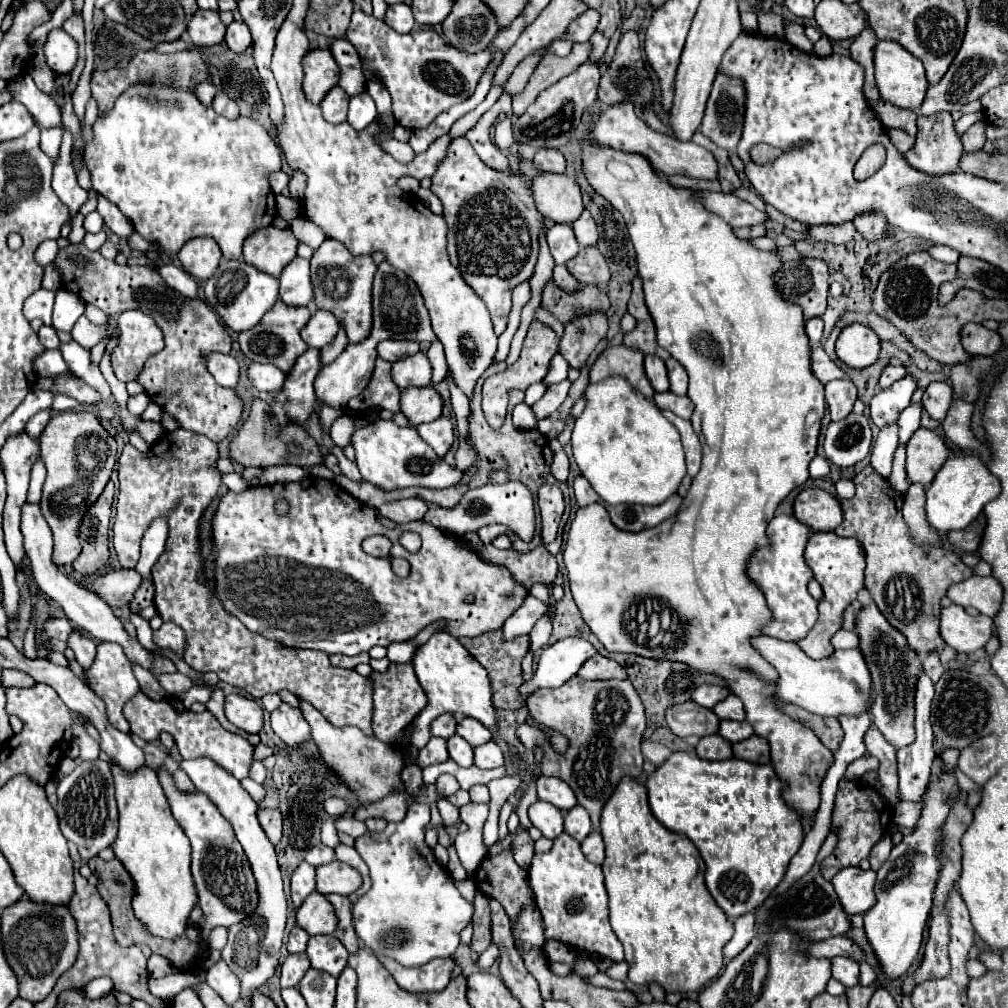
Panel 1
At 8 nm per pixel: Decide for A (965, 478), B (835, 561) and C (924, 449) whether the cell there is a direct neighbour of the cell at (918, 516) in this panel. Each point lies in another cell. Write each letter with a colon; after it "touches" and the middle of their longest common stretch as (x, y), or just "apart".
A: touches (926, 515)
B: apart
C: touches (919, 483)

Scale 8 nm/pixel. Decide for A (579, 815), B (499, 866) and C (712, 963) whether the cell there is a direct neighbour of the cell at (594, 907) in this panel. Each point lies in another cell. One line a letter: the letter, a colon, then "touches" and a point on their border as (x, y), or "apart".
A: touches (571, 836)
B: touches (530, 887)
C: touches (608, 913)

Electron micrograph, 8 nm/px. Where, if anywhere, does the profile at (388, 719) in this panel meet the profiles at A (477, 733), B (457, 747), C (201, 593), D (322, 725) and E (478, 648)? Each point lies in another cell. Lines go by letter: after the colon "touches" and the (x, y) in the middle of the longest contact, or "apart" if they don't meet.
A: apart
B: apart
C: touches (372, 704)
D: touches (386, 743)
E: apart

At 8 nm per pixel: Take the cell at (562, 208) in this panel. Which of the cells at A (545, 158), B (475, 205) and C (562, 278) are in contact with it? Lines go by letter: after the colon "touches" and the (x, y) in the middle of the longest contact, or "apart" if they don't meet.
A: touches (552, 172)
B: touches (535, 204)
C: apart

